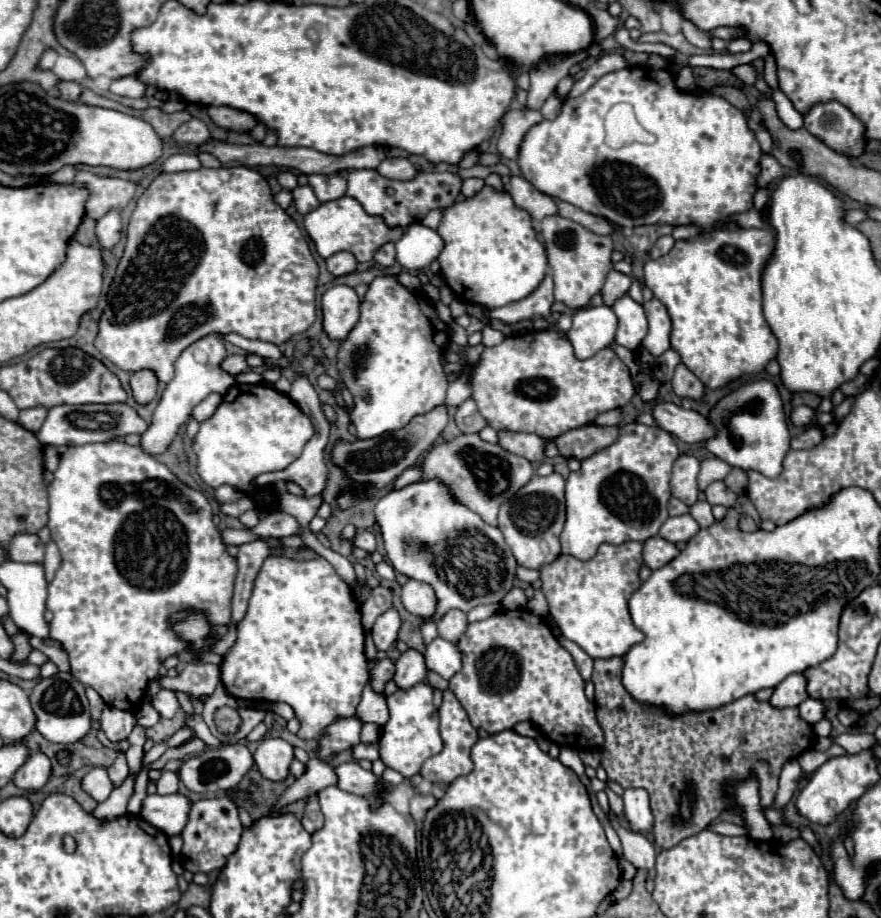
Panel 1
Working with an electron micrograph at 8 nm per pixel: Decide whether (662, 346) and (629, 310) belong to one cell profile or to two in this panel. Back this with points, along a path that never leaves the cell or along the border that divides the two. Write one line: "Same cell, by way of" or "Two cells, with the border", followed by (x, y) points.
Two cells, with the border (642, 347), (641, 343), (643, 342), (643, 339), (645, 338), (645, 335), (648, 331), (648, 319), (643, 304)

